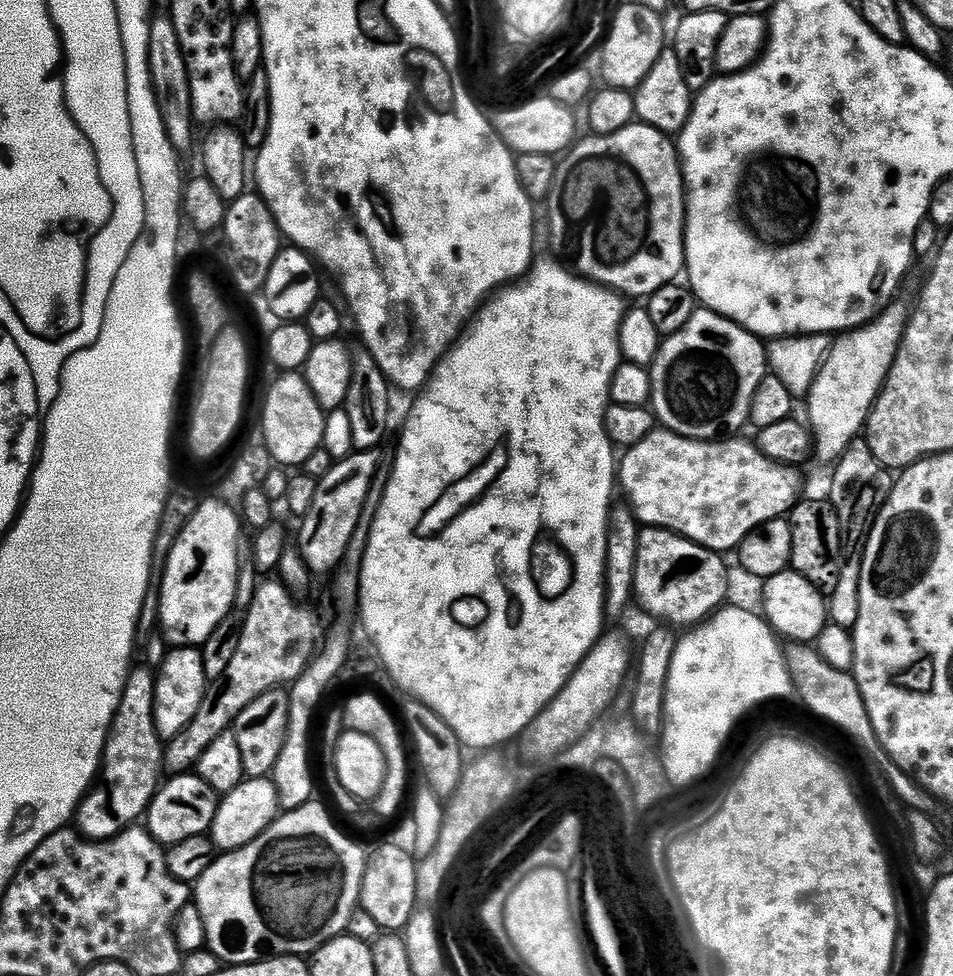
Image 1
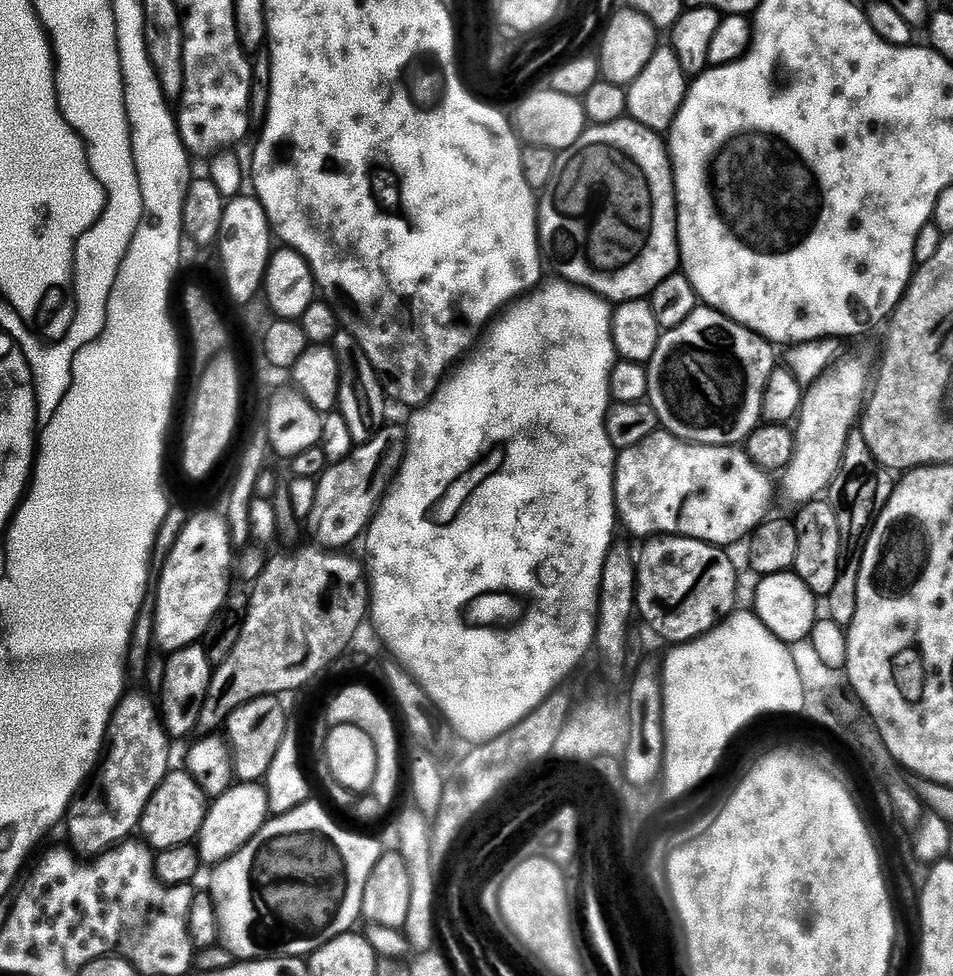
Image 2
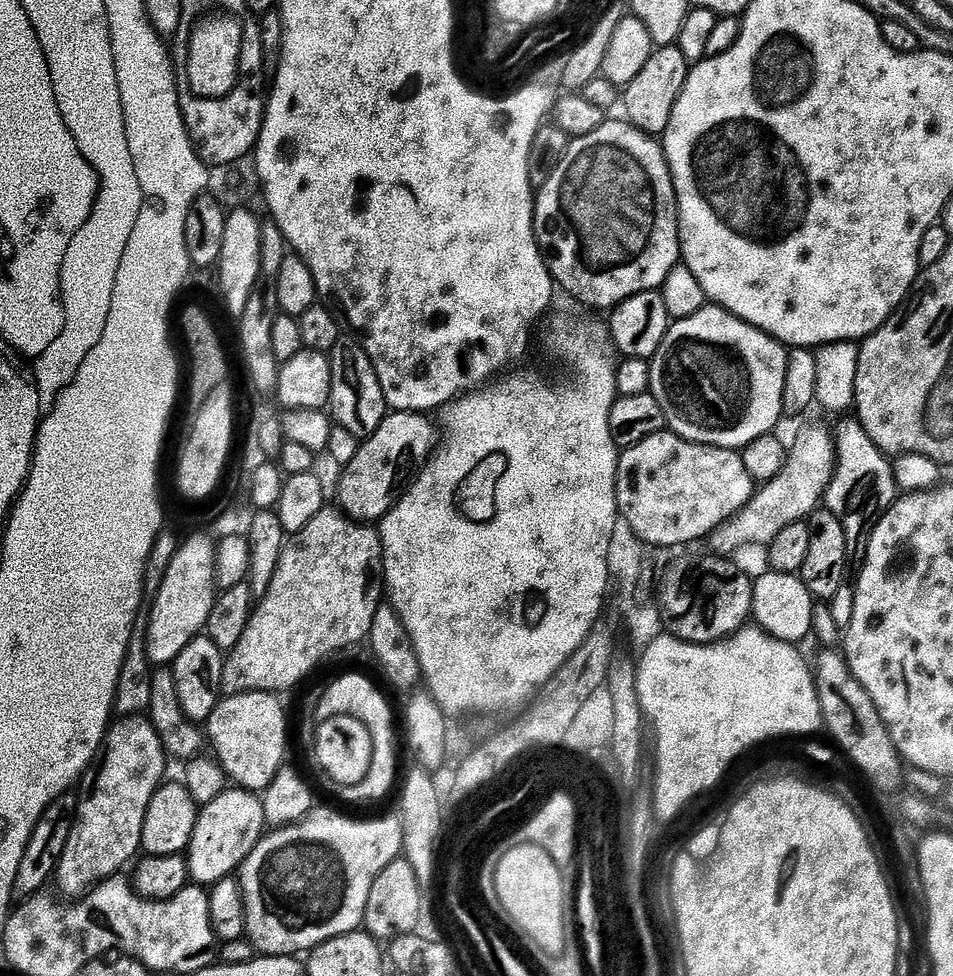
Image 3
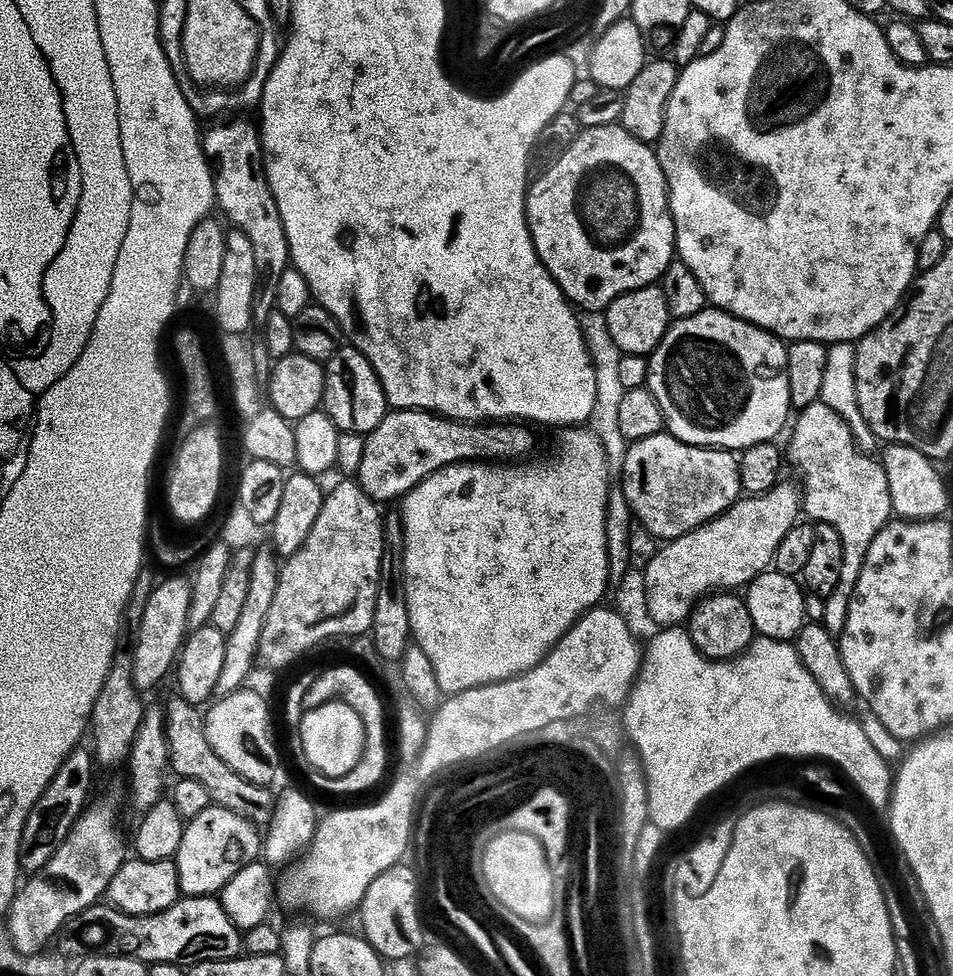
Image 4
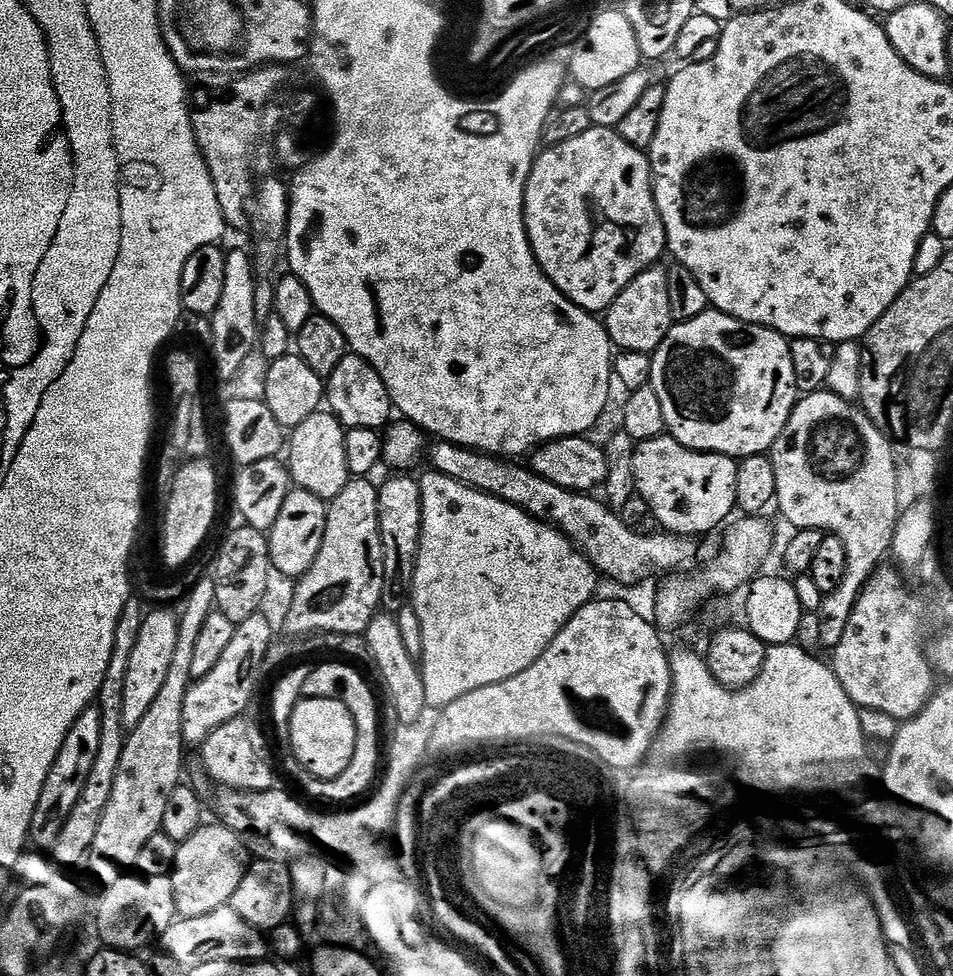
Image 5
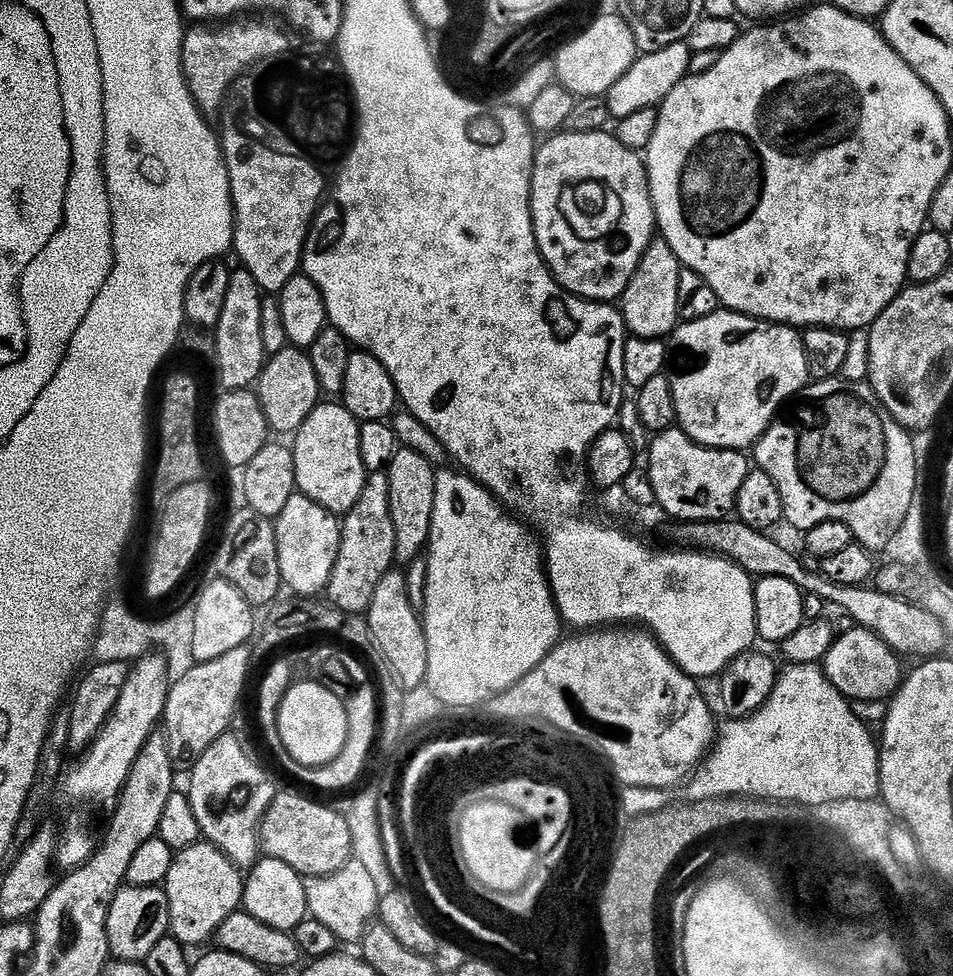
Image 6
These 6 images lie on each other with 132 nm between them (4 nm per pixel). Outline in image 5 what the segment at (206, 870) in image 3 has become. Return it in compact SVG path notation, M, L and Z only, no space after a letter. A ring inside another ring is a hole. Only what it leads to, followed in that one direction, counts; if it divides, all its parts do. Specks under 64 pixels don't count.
M219 822L201 826L186 843L176 849L176 866L170 873L176 895L176 911L183 918L198 918L225 907L246 871L245 845L236 833Z

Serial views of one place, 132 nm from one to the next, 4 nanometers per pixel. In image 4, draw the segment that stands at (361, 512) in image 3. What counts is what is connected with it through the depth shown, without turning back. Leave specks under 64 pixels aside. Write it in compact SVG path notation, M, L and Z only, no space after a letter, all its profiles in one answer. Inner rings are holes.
M392 410L384 421L368 433L366 455L358 483L371 500L396 500L408 495L426 478L449 464L461 462L520 462L536 448L536 440L524 426L477 426L419 410Z

